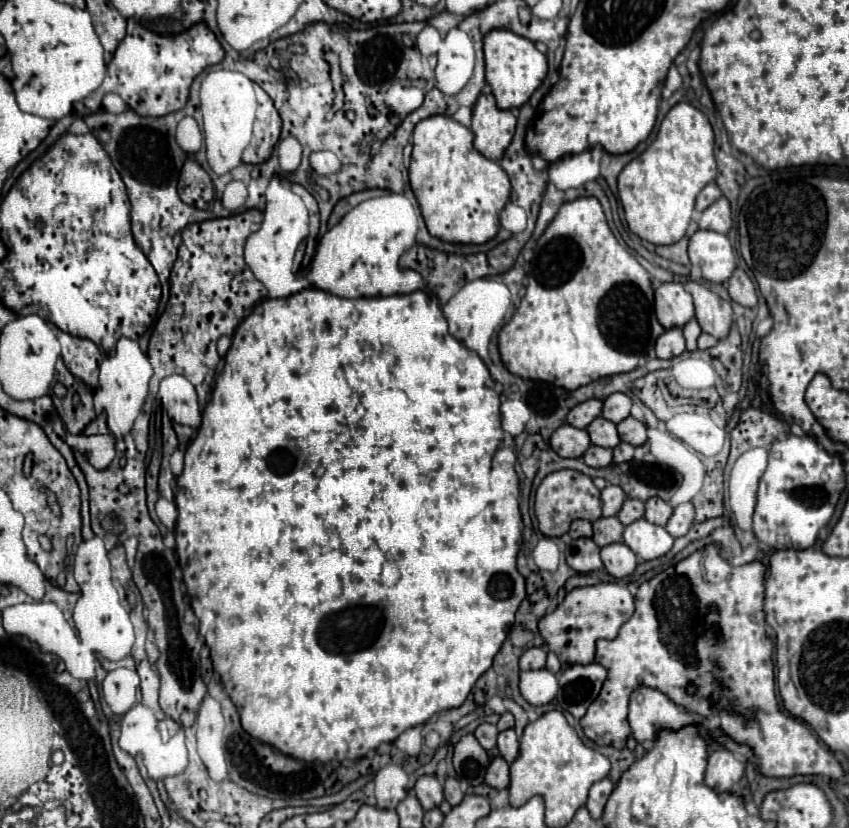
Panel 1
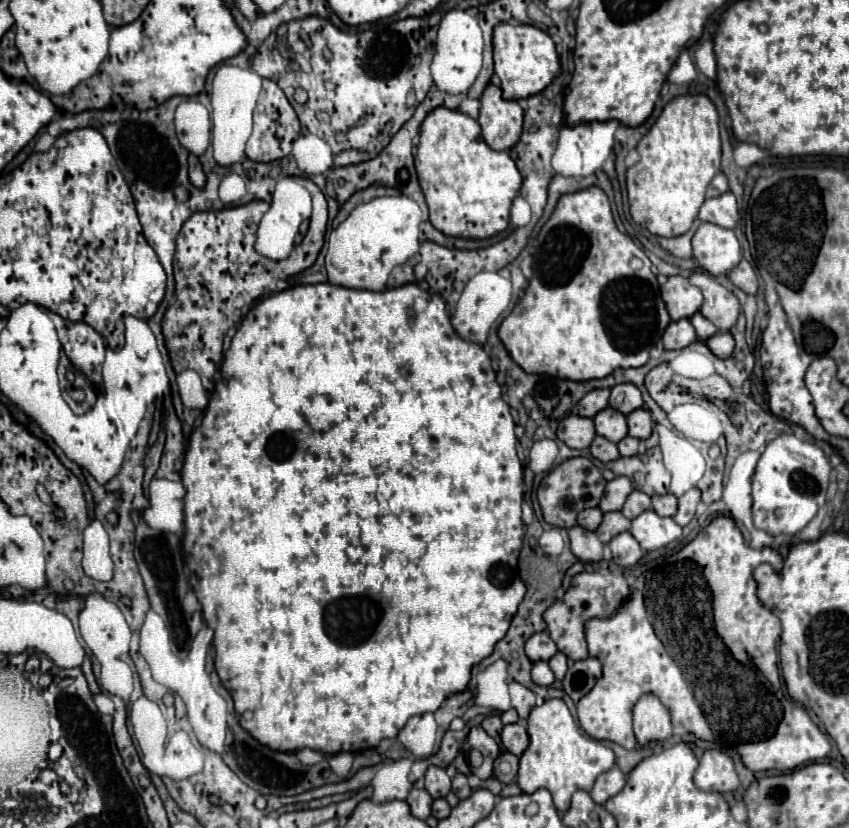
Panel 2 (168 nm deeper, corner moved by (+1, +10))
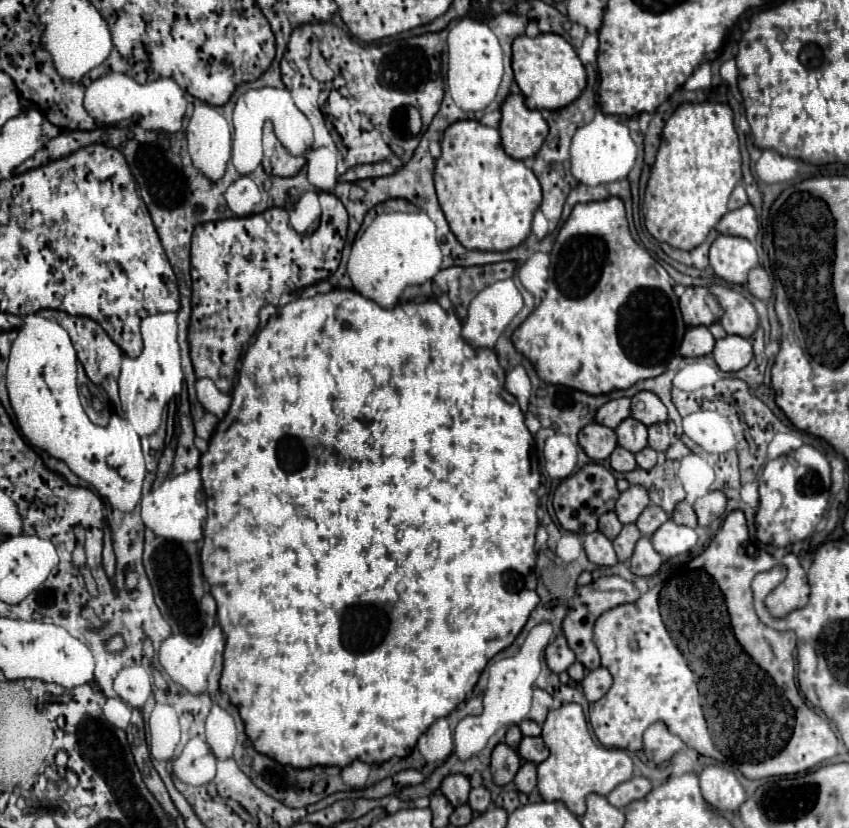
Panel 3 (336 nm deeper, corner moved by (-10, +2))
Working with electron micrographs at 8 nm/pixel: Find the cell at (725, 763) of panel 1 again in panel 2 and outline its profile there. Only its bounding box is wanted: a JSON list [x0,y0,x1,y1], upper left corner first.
[694,750,740,792]

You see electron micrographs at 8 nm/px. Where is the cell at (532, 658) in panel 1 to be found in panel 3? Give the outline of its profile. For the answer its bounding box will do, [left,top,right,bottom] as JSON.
[545,636,575,672]

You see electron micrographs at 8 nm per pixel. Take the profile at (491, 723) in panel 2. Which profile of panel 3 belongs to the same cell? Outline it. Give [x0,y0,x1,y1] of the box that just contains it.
[505,726,523,750]

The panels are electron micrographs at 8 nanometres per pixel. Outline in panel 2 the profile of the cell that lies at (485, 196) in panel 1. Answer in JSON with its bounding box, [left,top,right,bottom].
[414,106,522,238]

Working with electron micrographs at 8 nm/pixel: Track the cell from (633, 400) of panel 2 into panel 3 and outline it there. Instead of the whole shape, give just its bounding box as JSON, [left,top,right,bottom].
[631,392,669,426]

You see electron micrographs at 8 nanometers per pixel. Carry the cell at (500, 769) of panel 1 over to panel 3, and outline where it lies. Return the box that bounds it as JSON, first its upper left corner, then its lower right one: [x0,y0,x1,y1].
[513,762,537,794]

